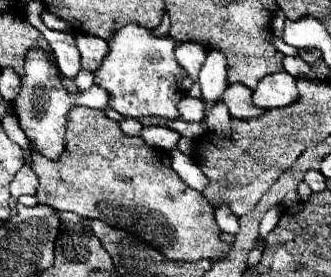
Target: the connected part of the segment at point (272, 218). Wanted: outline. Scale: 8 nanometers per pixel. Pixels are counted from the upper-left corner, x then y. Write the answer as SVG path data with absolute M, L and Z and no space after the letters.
M277 205L277 207L271 207L271 209L263 215L261 225L259 225L259 237L261 237L261 239L267 237L267 233L277 225L277 221L279 221L279 217L281 217L281 211L283 211L283 207Z

